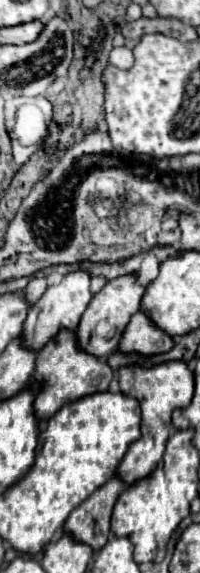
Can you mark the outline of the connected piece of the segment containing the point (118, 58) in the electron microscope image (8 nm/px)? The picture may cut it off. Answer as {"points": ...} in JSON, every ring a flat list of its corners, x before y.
{"points":[[114,47,110,53,110,63,116,65,118,69,128,69,128,65,132,65,132,61,134,61,134,57,128,47]]}

